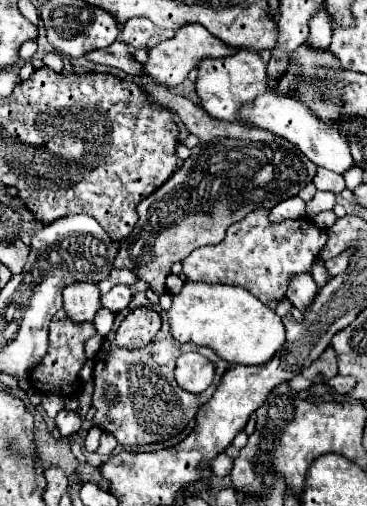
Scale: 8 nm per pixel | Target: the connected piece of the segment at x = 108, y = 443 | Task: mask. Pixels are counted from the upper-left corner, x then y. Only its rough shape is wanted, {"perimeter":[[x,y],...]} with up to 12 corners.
{"perimeter":[[103,433],[97,453],[109,457],[117,449],[117,439]]}

